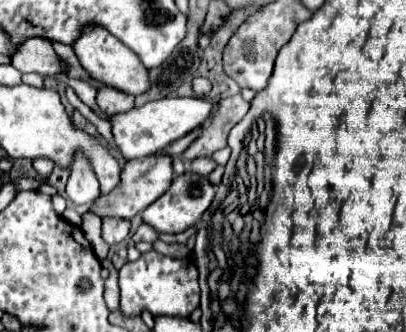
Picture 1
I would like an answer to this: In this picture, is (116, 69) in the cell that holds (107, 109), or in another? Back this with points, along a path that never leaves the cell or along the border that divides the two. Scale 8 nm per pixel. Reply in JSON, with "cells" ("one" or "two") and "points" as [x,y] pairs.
{"cells":"two","points":[[102,85],[118,88],[119,90],[122,90],[123,92],[126,92],[127,94],[136,97]]}

